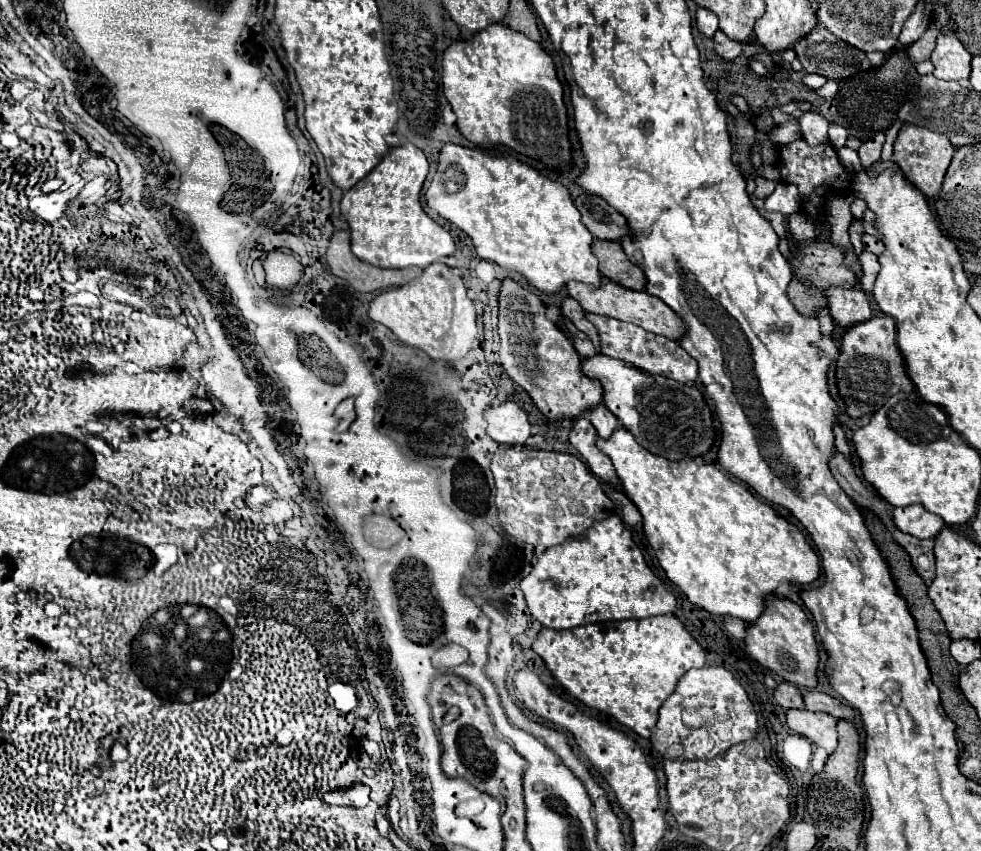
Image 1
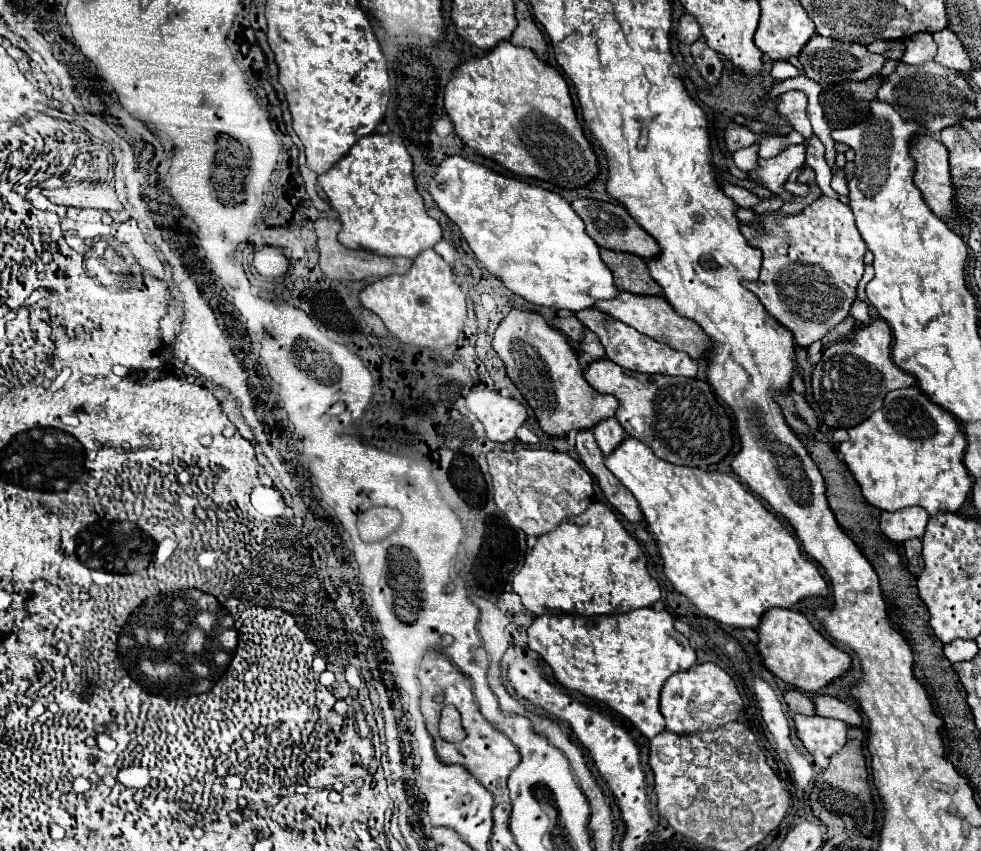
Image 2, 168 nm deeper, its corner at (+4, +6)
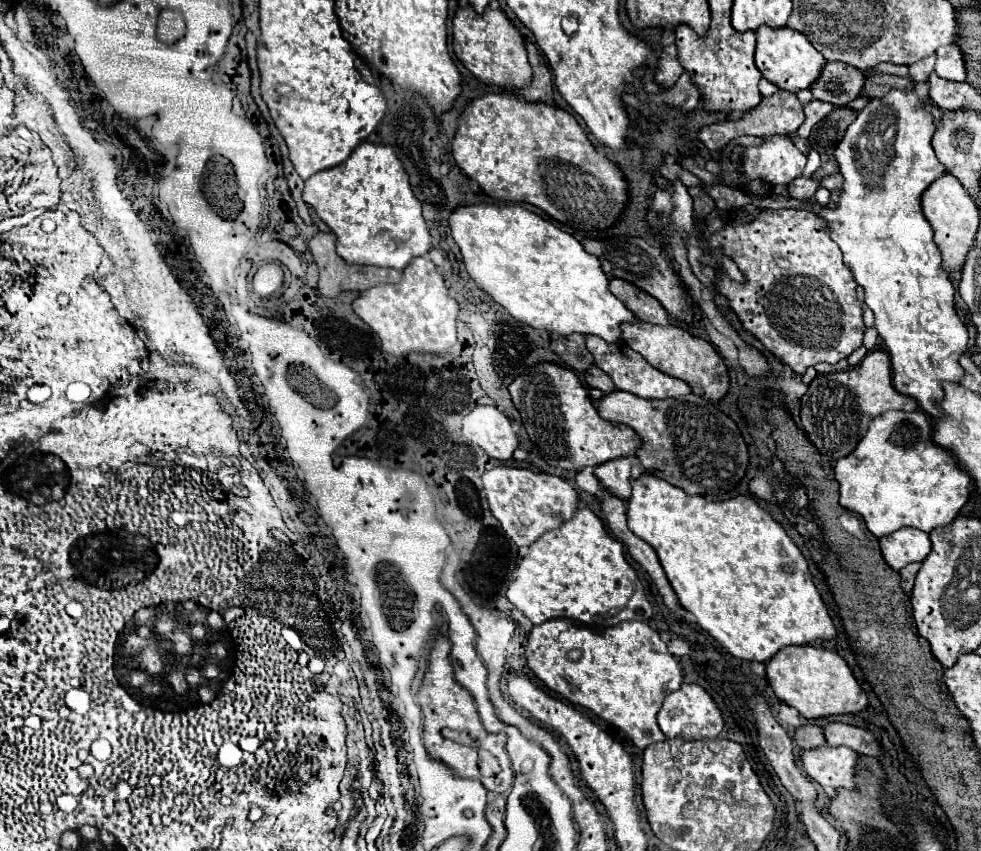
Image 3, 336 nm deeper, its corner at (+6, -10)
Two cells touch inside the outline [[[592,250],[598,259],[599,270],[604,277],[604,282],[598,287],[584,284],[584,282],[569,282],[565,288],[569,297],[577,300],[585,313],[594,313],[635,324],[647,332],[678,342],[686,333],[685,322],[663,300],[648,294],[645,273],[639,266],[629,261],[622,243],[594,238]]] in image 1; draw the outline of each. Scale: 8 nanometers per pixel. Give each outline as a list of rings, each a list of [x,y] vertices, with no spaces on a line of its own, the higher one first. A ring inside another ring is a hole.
[[[594,238],[592,250],[604,279],[625,289],[646,291],[647,277],[639,266],[629,261],[622,243]]]
[[[606,279],[598,287],[584,284],[584,282],[572,281],[566,284],[565,290],[569,297],[579,302],[585,313],[594,313],[635,324],[647,332],[664,336],[669,340],[674,340],[674,342],[678,342],[686,333],[685,322],[663,300],[648,294],[647,291],[625,289],[624,286]]]

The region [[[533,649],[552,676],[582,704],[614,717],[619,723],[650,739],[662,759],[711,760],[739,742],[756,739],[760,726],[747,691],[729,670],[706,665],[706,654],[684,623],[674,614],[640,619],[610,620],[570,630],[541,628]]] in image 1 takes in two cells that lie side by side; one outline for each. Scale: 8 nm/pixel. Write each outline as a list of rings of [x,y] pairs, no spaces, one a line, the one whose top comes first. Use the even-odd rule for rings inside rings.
[[[674,614],[640,619],[610,620],[570,630],[541,628],[533,649],[547,665],[552,676],[582,704],[614,717],[619,723],[650,739],[660,706],[675,690],[677,682],[693,668],[706,666],[706,654],[694,640],[684,623]]]
[[[706,665],[688,670],[677,682],[675,690],[660,706],[650,741],[652,749],[659,753],[662,759],[711,760],[720,757],[720,754],[724,754],[739,742],[756,739],[760,729],[757,723],[760,724],[760,721],[744,686],[724,667]]]

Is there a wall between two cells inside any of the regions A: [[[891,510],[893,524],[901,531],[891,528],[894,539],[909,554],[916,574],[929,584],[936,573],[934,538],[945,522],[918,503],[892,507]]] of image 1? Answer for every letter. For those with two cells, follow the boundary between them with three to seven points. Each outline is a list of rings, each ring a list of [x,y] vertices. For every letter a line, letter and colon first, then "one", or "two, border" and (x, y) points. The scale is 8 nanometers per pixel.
A: two, border (901, 532), (913, 535), (919, 539), (933, 539)

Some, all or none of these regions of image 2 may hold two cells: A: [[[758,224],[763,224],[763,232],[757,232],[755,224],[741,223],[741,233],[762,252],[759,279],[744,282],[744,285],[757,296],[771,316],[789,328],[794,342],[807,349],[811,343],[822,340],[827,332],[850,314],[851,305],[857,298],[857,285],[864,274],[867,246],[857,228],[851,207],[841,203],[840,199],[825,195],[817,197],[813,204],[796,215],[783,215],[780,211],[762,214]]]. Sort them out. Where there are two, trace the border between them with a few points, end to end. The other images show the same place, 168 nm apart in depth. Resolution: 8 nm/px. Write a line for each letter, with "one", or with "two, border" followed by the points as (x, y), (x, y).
A: one

